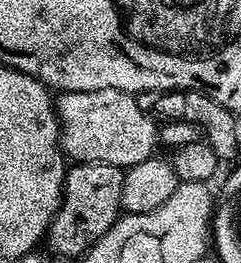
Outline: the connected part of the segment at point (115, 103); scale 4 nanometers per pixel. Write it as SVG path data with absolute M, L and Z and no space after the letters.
M113 88L62 92L55 97L54 103L60 118L62 151L69 161L78 164L106 162L127 170L138 162L153 159L155 152L152 151L158 148L158 124L138 106L133 93Z

